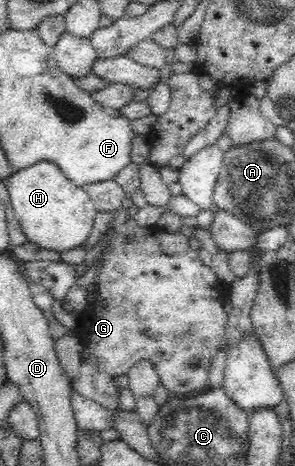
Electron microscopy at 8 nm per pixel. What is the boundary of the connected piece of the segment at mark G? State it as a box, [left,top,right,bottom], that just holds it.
[76,206,228,396]

